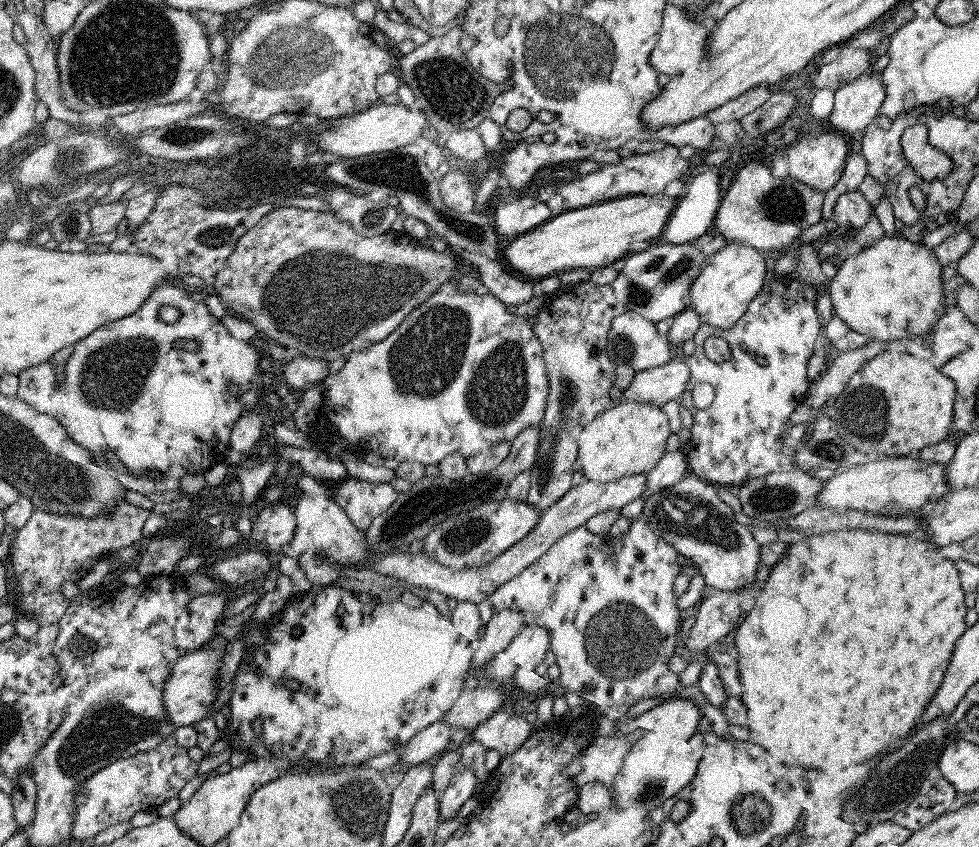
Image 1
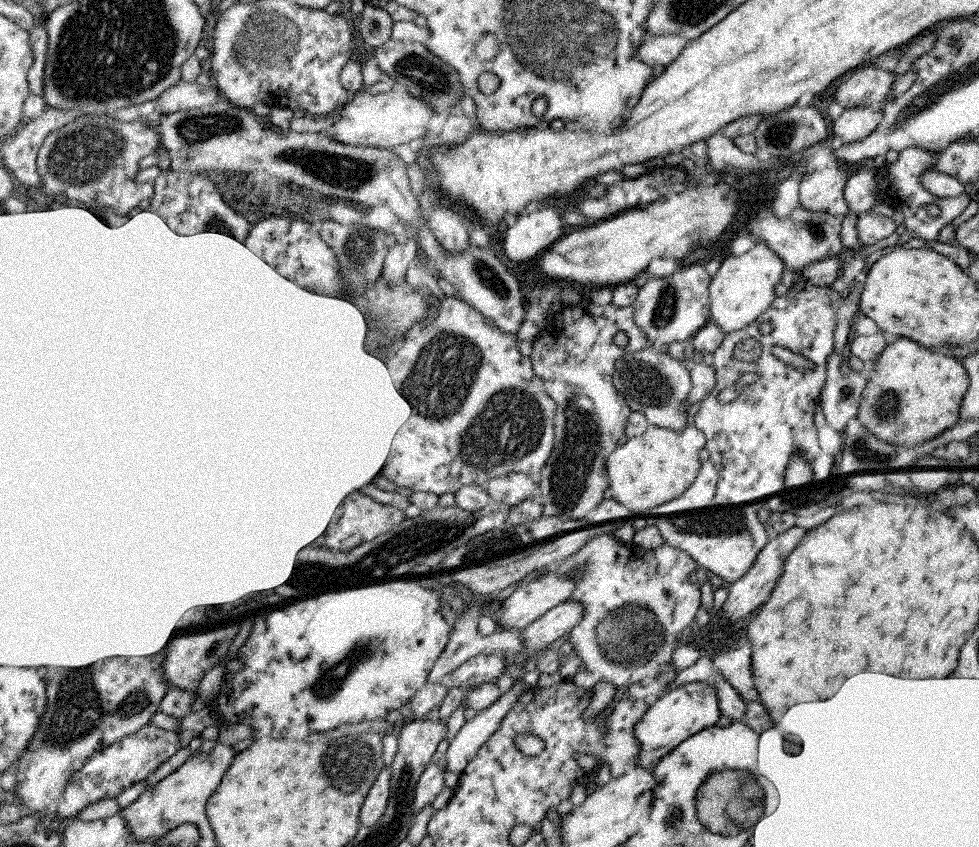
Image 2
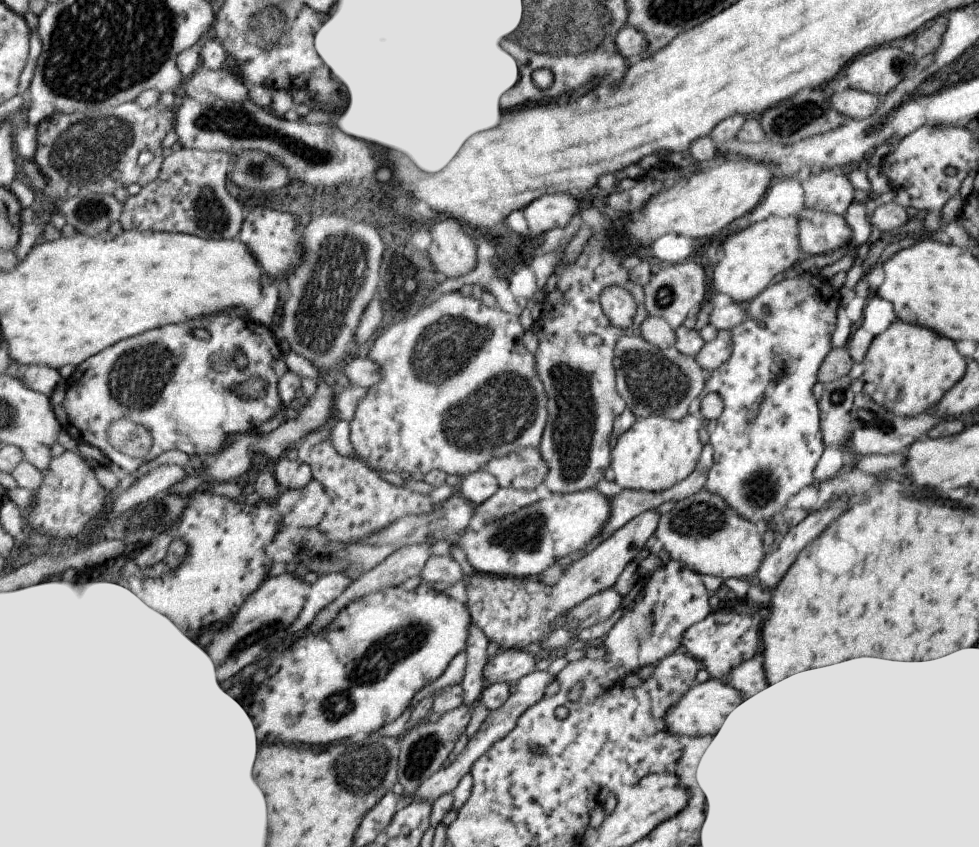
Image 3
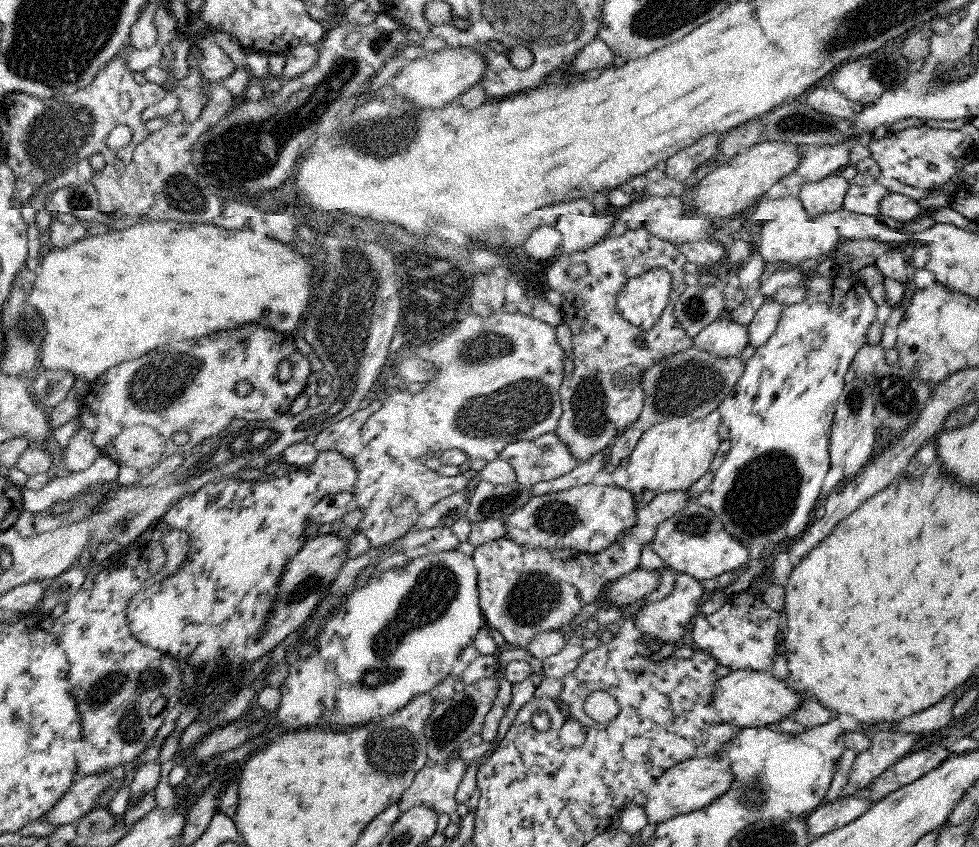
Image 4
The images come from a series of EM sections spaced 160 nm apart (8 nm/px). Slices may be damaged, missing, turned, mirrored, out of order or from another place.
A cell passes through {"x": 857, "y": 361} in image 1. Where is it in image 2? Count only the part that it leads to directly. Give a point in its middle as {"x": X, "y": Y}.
{"x": 839, "y": 402}

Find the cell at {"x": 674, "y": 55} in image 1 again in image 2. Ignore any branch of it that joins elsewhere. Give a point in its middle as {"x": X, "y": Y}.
{"x": 654, "y": 50}

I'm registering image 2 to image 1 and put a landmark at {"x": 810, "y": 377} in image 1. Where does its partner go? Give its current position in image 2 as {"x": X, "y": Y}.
{"x": 826, "y": 388}

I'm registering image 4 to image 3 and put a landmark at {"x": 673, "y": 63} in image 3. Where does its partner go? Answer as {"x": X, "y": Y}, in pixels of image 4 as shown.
{"x": 654, "y": 76}

